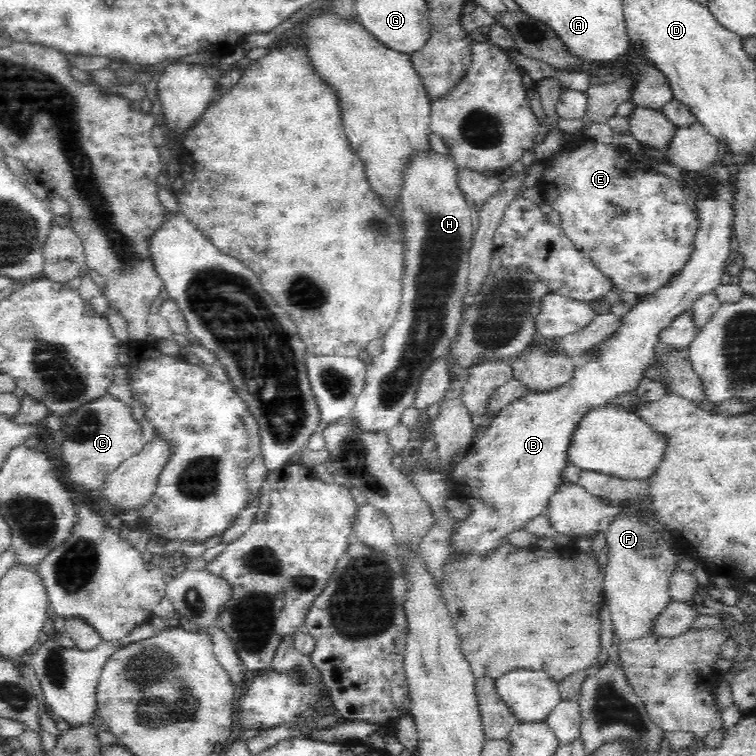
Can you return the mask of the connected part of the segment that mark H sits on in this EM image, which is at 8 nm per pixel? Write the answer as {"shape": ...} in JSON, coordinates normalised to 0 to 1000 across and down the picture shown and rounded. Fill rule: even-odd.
{"shape":[[[577,200],[558,201],[548,206],[537,222],[532,254],[532,306],[533,306],[533,361],[530,370],[530,401],[516,434],[507,444],[505,463],[488,474],[485,508],[474,524],[462,553],[463,571],[511,573],[530,560],[532,548],[544,538],[552,524],[556,503],[570,479],[591,471],[595,451],[602,443],[610,423],[611,399],[616,392],[620,369],[620,333],[626,321],[623,278],[626,272],[615,263],[604,247],[606,220],[598,205]]]}

